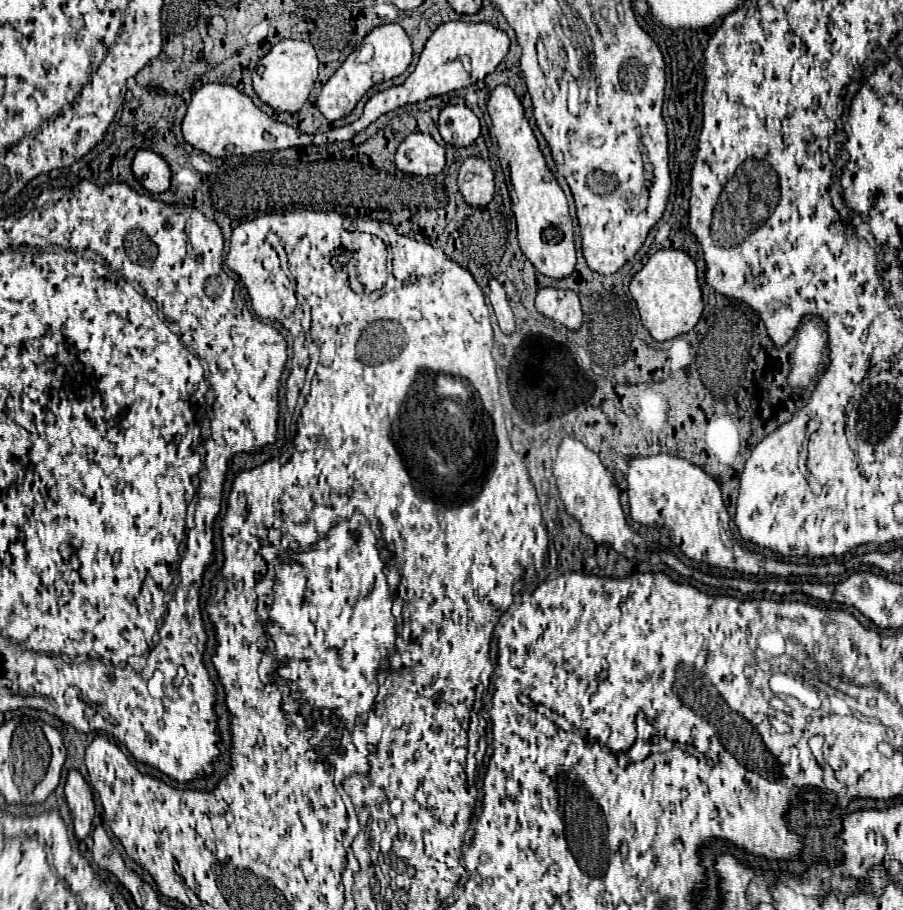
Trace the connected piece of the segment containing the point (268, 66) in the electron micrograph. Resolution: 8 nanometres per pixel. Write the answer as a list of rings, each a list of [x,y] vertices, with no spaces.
[[[283,39],[277,45],[271,47],[271,51],[259,59],[257,65],[265,67],[265,73],[259,75],[253,71],[253,89],[257,97],[271,105],[277,111],[289,111],[295,113],[299,111],[309,97],[309,91],[313,89],[313,83],[317,79],[317,53],[311,43],[305,41],[293,41],[293,39]]]

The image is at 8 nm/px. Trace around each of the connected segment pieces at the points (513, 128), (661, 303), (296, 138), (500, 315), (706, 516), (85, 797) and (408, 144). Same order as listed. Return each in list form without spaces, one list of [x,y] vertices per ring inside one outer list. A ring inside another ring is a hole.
[[[497,85],[487,101],[487,111],[493,121],[493,131],[499,145],[499,159],[509,167],[507,179],[515,191],[513,213],[517,221],[517,239],[523,255],[535,265],[535,269],[551,279],[569,277],[575,269],[575,241],[573,221],[563,189],[549,171],[539,143],[529,127],[519,97],[507,85]]]
[[[679,249],[657,251],[645,267],[631,279],[631,295],[637,301],[637,309],[643,327],[655,341],[667,341],[691,331],[703,313],[703,297],[697,279],[697,267],[693,259]]]
[[[209,83],[203,85],[191,99],[187,113],[183,117],[183,139],[195,149],[211,155],[211,157],[229,157],[229,155],[249,155],[255,151],[275,151],[287,147],[305,147],[309,143],[309,135],[299,133],[287,123],[273,121],[255,103],[237,91],[231,85]],[[263,131],[269,131],[275,141],[267,143],[263,139]]]
[[[489,279],[489,289],[491,289],[489,301],[491,301],[493,311],[495,311],[495,315],[497,315],[499,327],[501,327],[505,333],[513,333],[513,329],[515,329],[515,319],[513,319],[513,313],[511,313],[509,303],[507,303],[503,285],[501,285],[497,279]]]
[[[661,453],[629,459],[625,479],[633,521],[639,521],[641,525],[669,527],[675,545],[679,545],[681,551],[693,561],[737,569],[737,559],[733,551],[727,549],[721,541],[719,523],[727,523],[729,515],[721,499],[719,483],[711,475],[707,475],[701,467],[689,463],[687,459]]]
[[[69,769],[69,773],[67,773],[65,797],[67,797],[67,805],[71,809],[71,815],[73,815],[75,835],[77,835],[77,839],[85,839],[91,831],[95,803],[93,803],[91,787],[85,783],[81,773],[75,769]]]
[[[411,133],[397,147],[395,165],[413,175],[437,175],[445,167],[445,149],[427,133]]]

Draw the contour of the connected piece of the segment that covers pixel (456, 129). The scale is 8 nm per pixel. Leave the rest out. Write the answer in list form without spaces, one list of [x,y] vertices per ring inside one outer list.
[[[447,105],[437,126],[443,141],[453,147],[467,147],[479,137],[479,119],[467,105]]]

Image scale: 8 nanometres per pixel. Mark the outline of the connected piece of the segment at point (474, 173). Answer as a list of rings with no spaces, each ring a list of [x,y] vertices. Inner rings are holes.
[[[469,157],[459,169],[459,189],[471,207],[485,207],[495,193],[489,163],[479,157]]]

